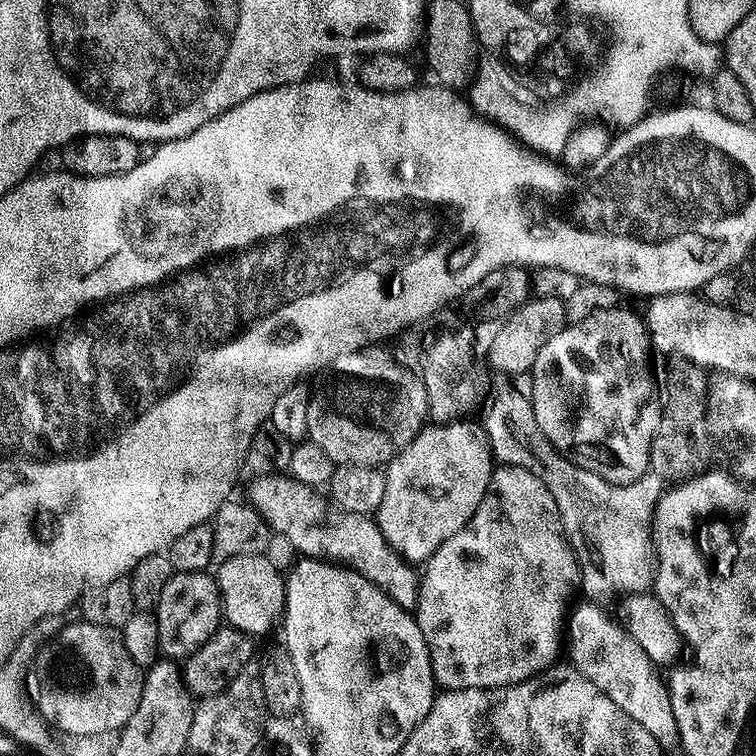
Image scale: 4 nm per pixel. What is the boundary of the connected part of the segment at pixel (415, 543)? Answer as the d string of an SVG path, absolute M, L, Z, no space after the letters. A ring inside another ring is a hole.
M472 422L433 423L421 428L420 433L386 465L386 488L382 494L382 502L375 510L374 519L389 547L413 566L427 562L434 550L438 550L438 546L446 542L446 538L458 534L458 530L462 530L462 526L470 522L474 510L478 510L490 486L494 471L492 450L488 447L483 427L479 423L468 423Z

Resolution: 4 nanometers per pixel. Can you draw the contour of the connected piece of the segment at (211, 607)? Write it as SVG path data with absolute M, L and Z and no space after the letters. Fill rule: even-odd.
M207 571L177 572L166 582L166 590L162 590L162 598L156 603L154 615L158 622L158 642L160 651L168 658L187 658L200 649L201 644L213 636L222 624L222 609L220 606L220 587L216 585L215 575Z

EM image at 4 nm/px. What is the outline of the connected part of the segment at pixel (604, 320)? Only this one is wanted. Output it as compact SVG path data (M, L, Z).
M623 306L602 309L584 321L569 323L538 350L530 373L530 399L534 419L556 451L567 456L582 470L598 474L611 484L633 484L649 471L648 459L654 434L658 430L662 407L661 389L656 389L648 355L653 355L652 339L643 319Z

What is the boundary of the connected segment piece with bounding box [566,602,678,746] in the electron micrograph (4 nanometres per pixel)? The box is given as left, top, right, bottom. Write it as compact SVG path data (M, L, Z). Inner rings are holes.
M596 602L577 603L566 622L567 641L566 656L573 668L576 668L614 702L650 738L659 741L661 745L675 745L678 740L678 722L674 722L674 710L670 706L668 685L663 675L659 676L657 665L646 658L646 650L634 642L634 638L619 623L614 624ZM577 607L577 608L576 608ZM620 627L620 628L619 628Z

